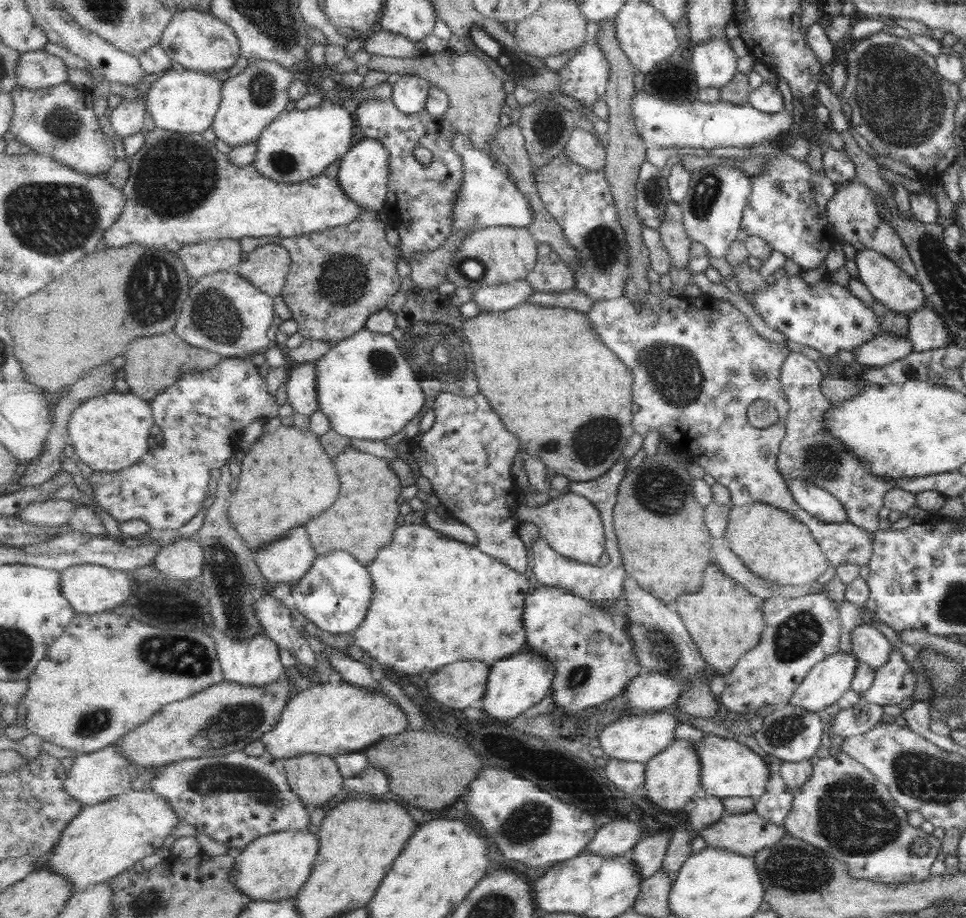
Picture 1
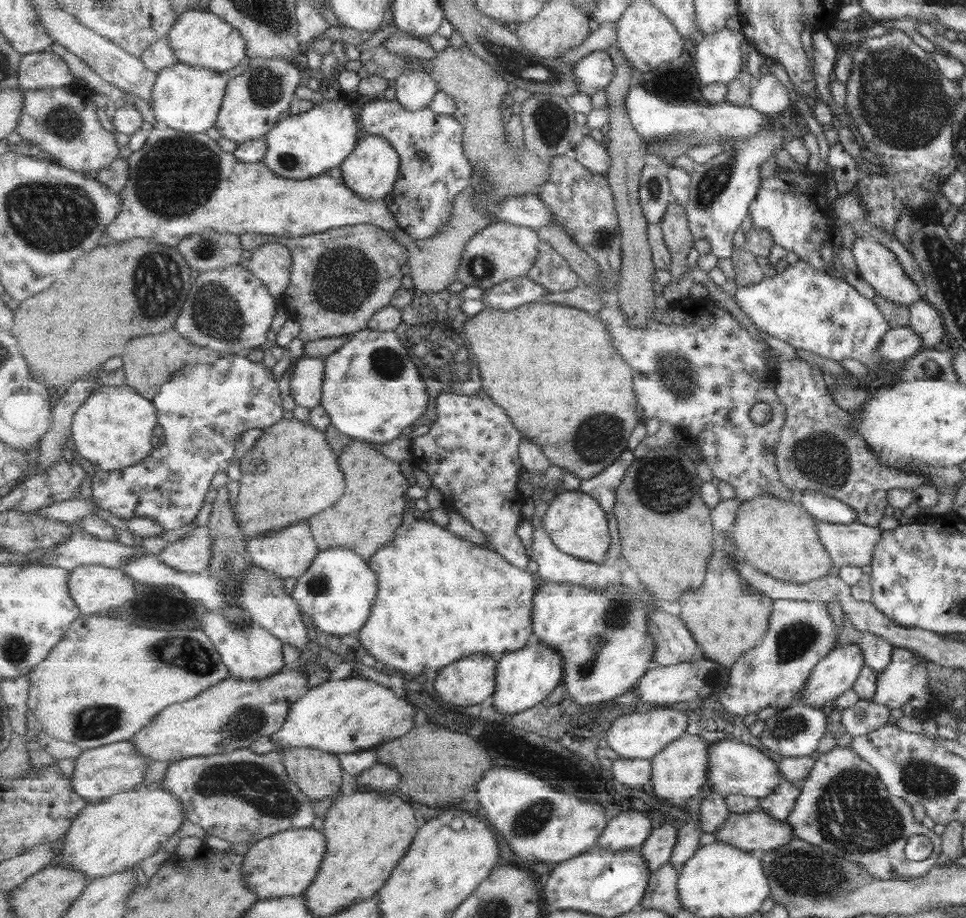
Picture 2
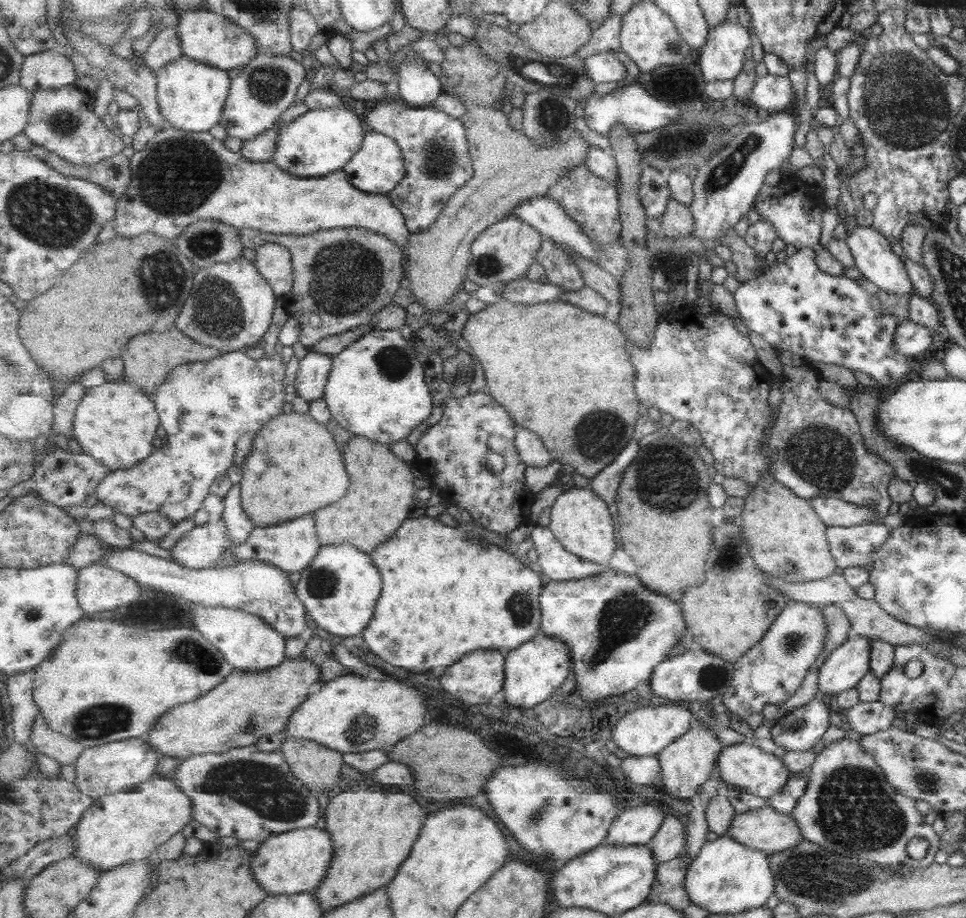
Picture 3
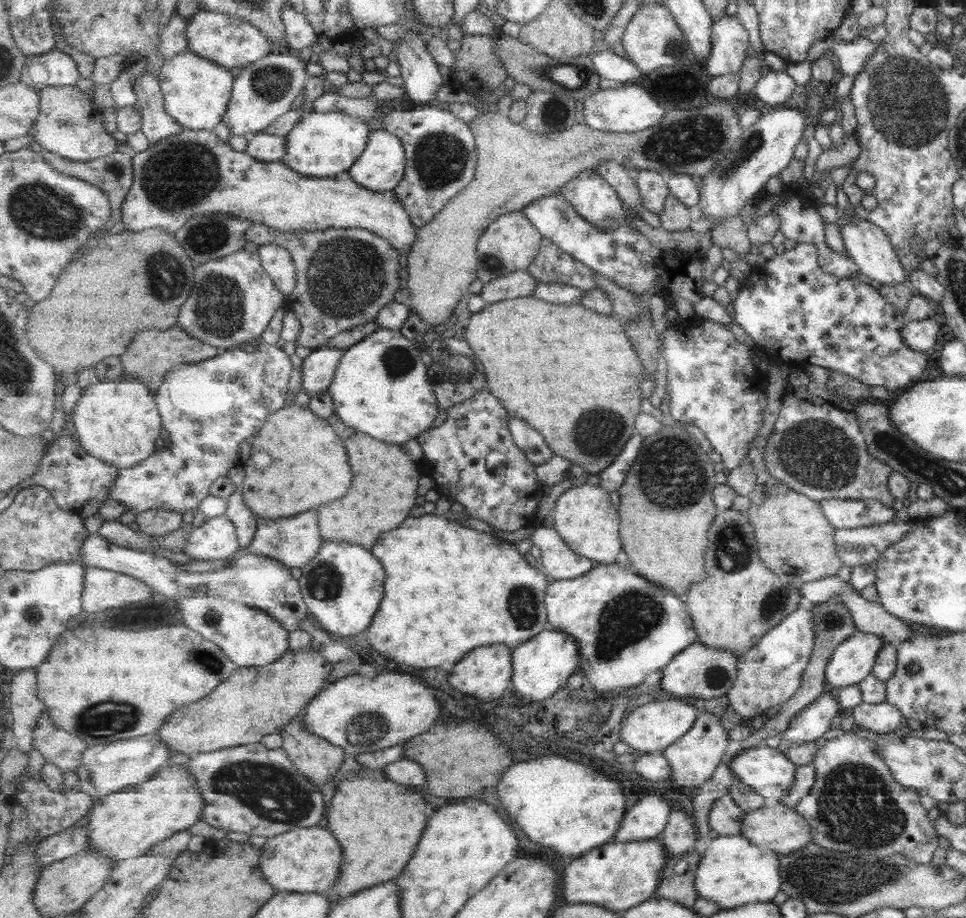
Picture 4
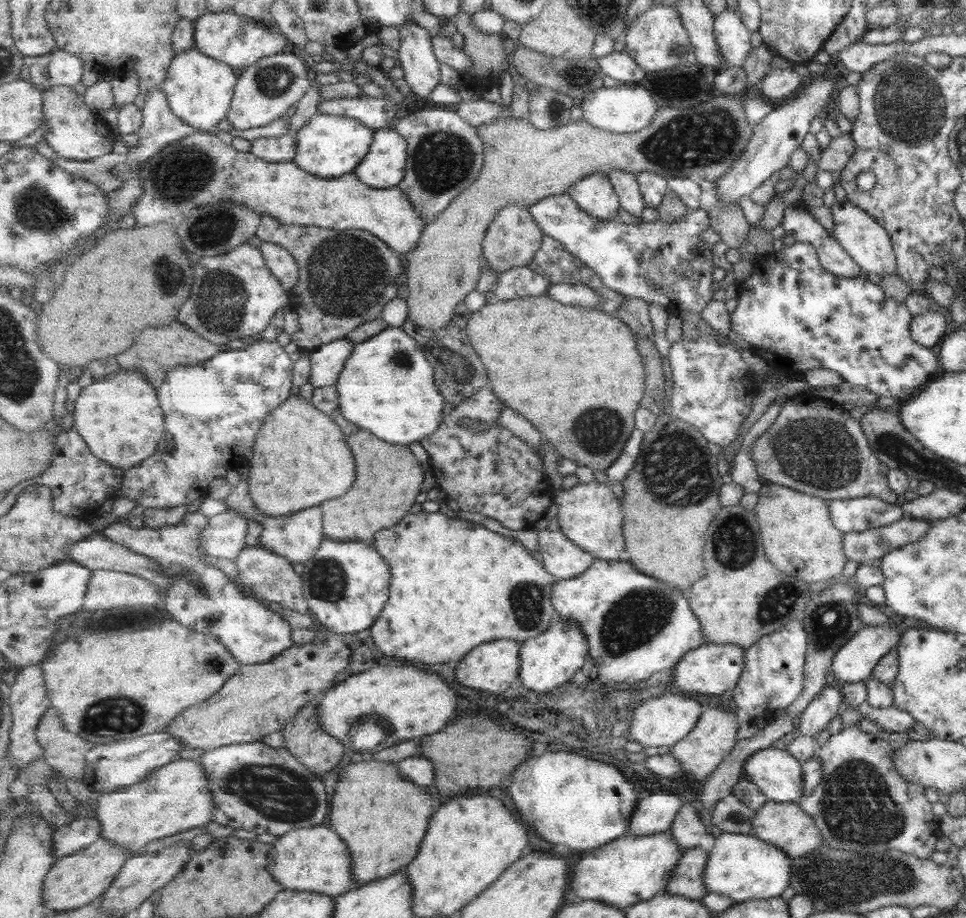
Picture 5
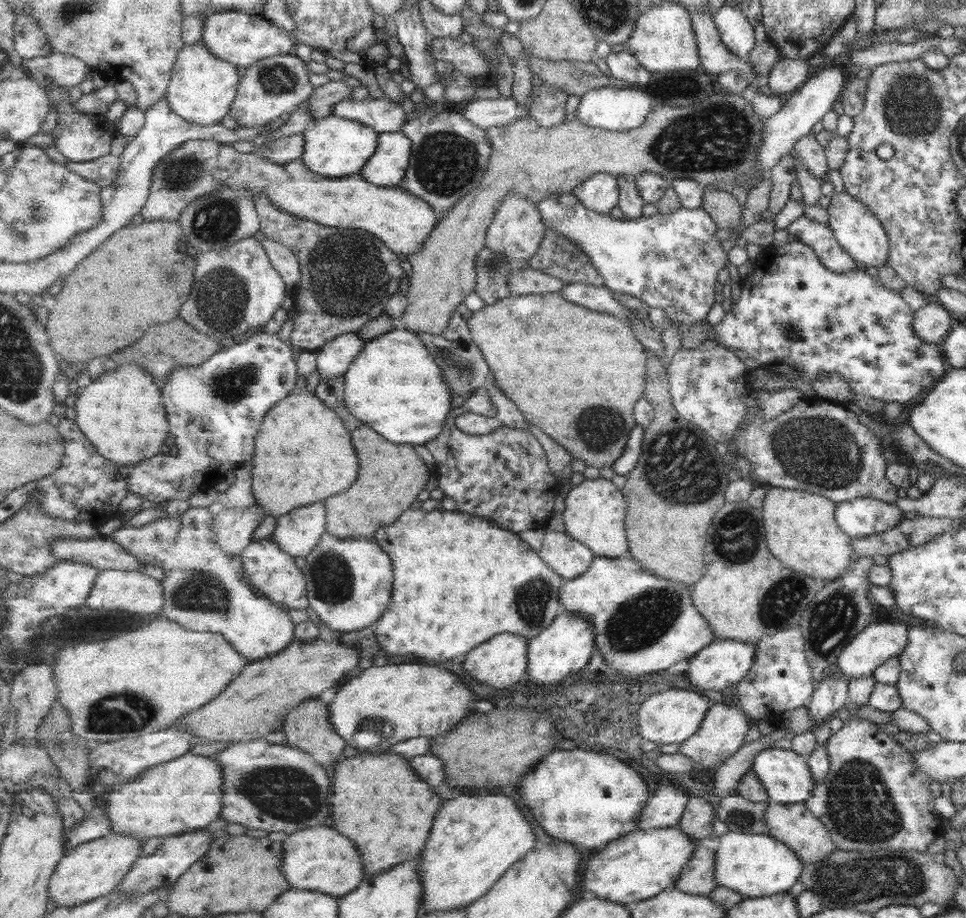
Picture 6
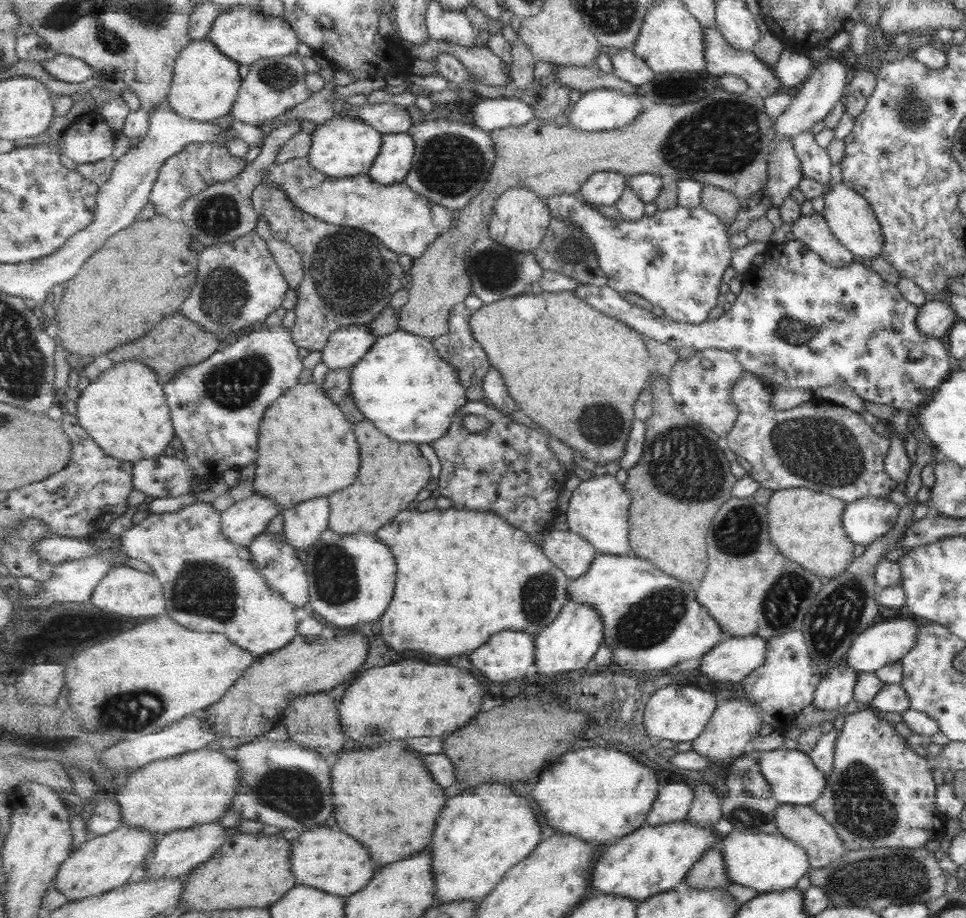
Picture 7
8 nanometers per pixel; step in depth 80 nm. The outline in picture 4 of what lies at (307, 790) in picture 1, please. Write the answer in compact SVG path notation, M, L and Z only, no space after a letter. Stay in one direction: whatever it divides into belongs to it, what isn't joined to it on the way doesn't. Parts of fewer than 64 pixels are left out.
M306 709L282 733L285 740L282 748L307 779L319 786L337 778L336 772L343 766L347 753L329 740L309 732L305 714Z

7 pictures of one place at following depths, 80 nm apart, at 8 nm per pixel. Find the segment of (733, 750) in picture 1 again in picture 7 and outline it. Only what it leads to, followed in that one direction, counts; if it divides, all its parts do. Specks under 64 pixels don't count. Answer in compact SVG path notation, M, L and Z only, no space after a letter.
M777 749L771 752L761 751L756 756L755 768L764 776L767 785L771 786L772 798L785 805L810 805L825 790L825 774L817 770L807 753L797 750Z

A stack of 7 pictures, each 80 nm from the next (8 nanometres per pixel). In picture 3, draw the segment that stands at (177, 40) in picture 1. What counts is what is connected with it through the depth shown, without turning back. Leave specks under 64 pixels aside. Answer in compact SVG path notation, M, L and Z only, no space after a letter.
M209 10L187 11L180 14L179 39L184 56L221 70L233 70L237 65L244 67L259 55L257 39L240 24L223 14Z

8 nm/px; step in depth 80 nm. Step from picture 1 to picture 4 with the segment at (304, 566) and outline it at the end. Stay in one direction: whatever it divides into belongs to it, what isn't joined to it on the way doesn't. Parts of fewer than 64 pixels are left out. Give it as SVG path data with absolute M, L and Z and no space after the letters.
M309 510L302 514L297 514L293 517L279 518L279 519L263 519L257 517L258 528L256 530L256 537L251 545L241 547L233 556L226 559L219 560L196 560L194 559L189 564L186 562L182 565L176 564L177 568L187 572L208 573L217 571L218 569L226 568L233 562L237 562L239 558L249 554L260 554L261 556L268 556L269 558L276 558L280 560L285 566L289 568L300 568L307 566L319 553L321 545L325 543L320 533L319 514L317 510Z

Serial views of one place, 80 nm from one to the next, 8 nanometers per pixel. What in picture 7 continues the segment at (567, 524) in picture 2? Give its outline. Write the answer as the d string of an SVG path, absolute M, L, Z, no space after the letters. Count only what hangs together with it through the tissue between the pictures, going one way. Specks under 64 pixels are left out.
M612 475L593 476L581 482L572 492L566 510L566 523L571 532L587 538L599 553L636 556L630 541L632 495Z

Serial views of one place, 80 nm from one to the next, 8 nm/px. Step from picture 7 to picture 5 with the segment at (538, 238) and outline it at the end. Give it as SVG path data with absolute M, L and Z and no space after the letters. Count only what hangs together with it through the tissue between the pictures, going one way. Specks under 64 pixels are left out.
M506 206L500 210L487 230L483 262L489 263L489 267L493 267L493 271L497 273L505 273L519 266L529 266L541 249L544 236L544 231L536 223L527 206Z

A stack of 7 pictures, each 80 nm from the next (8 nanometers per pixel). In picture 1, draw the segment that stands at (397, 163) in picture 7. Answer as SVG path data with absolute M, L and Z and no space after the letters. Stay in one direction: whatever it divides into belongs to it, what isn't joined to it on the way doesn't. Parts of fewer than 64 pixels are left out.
M374 138L361 139L341 159L338 178L349 198L372 211L384 210L391 181L391 154L388 147Z

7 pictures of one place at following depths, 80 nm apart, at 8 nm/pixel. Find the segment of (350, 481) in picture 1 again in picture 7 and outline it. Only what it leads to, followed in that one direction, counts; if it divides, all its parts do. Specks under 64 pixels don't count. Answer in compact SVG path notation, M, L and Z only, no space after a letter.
M363 419L355 424L357 438L361 438L361 468L353 486L333 494L333 514L330 516L329 529L337 534L355 532L377 532L379 528L395 520L401 510L419 496L419 492L431 480L431 468L427 458L421 454L418 443L397 442L388 434L377 430L374 422Z

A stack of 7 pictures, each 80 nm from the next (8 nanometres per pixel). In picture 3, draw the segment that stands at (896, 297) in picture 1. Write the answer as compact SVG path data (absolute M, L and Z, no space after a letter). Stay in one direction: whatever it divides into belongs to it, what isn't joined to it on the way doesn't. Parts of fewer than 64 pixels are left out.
M856 224L851 231L847 232L844 242L853 257L853 264L855 266L853 275L868 281L875 285L878 290L883 290L887 294L895 294L897 297L901 297L903 294L913 295L905 268L897 256L896 247L891 246L888 240L879 232Z

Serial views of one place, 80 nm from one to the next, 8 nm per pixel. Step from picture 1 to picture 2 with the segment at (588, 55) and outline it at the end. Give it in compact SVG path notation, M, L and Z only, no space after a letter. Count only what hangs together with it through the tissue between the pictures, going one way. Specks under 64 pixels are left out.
M598 50L574 62L574 73L580 92L593 96L616 77L616 66L608 51Z

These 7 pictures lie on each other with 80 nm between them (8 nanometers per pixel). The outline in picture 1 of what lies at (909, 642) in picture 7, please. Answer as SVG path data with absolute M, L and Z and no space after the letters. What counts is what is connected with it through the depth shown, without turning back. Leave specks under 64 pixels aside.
M837 651L813 665L801 679L787 704L822 713L829 704L850 688L858 660L854 655Z

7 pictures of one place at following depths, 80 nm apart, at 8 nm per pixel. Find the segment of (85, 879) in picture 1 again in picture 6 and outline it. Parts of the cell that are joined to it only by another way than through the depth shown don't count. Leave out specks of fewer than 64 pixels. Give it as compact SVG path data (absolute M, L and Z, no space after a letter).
M185 754L173 761L151 766L127 785L117 785L106 798L110 827L121 835L144 840L193 832L220 818L225 796L224 768L210 757Z

